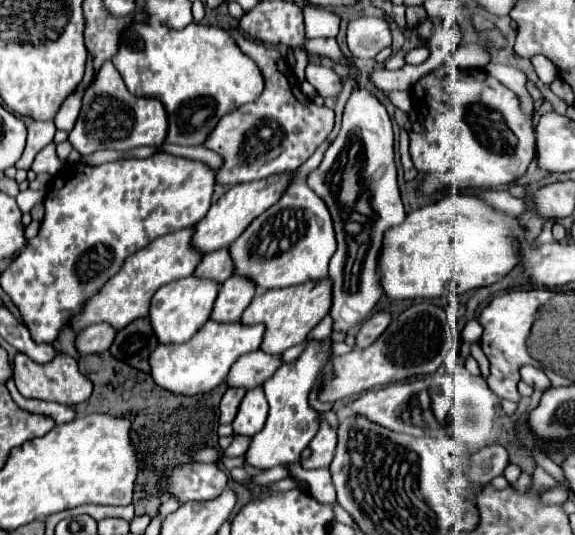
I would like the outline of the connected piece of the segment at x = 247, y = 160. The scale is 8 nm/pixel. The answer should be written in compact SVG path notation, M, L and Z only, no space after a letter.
M225 27L225 31L235 39L239 49L255 59L265 77L265 89L253 103L229 111L205 139L203 147L223 157L223 165L215 171L215 181L217 185L237 185L283 171L295 171L327 139L333 129L335 113L329 107L315 105L313 99L303 95L291 69L275 69L275 59L285 59L275 47L249 39L237 27Z

